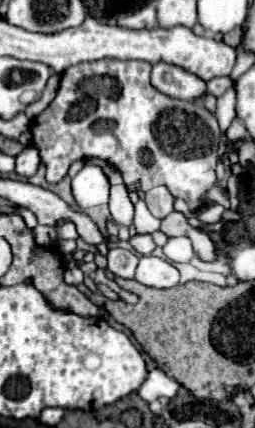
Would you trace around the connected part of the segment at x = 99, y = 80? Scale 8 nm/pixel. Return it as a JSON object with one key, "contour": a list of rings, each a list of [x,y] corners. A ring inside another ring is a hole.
{"contour":[[[107,58],[97,62],[81,62],[65,70],[55,100],[31,122],[31,144],[37,146],[41,160],[47,166],[47,182],[55,184],[67,176],[67,170],[77,160],[77,156],[95,156],[115,164],[121,170],[125,186],[135,192],[147,192],[149,188],[163,184],[175,198],[197,202],[215,186],[215,166],[221,134],[215,116],[199,102],[175,100],[161,94],[151,86],[149,74],[149,62]]]}

